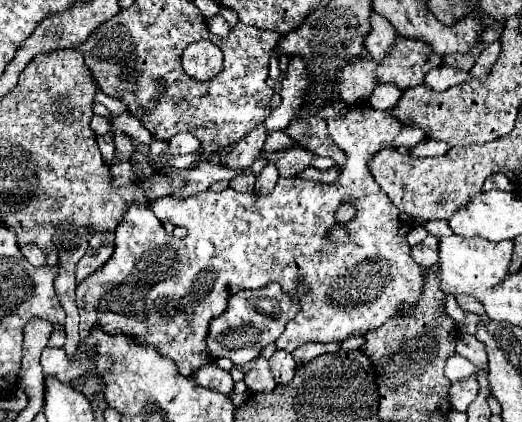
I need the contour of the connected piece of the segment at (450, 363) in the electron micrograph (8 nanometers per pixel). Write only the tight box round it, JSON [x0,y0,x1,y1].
[445,354,489,382]

